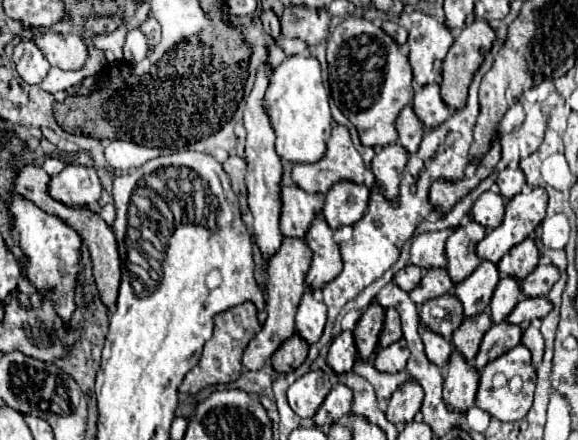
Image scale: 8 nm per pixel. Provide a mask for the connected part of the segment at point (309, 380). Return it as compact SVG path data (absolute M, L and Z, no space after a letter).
M309 371L289 387L287 391L289 405L301 419L311 419L319 411L331 387L333 387L333 381L327 373Z

